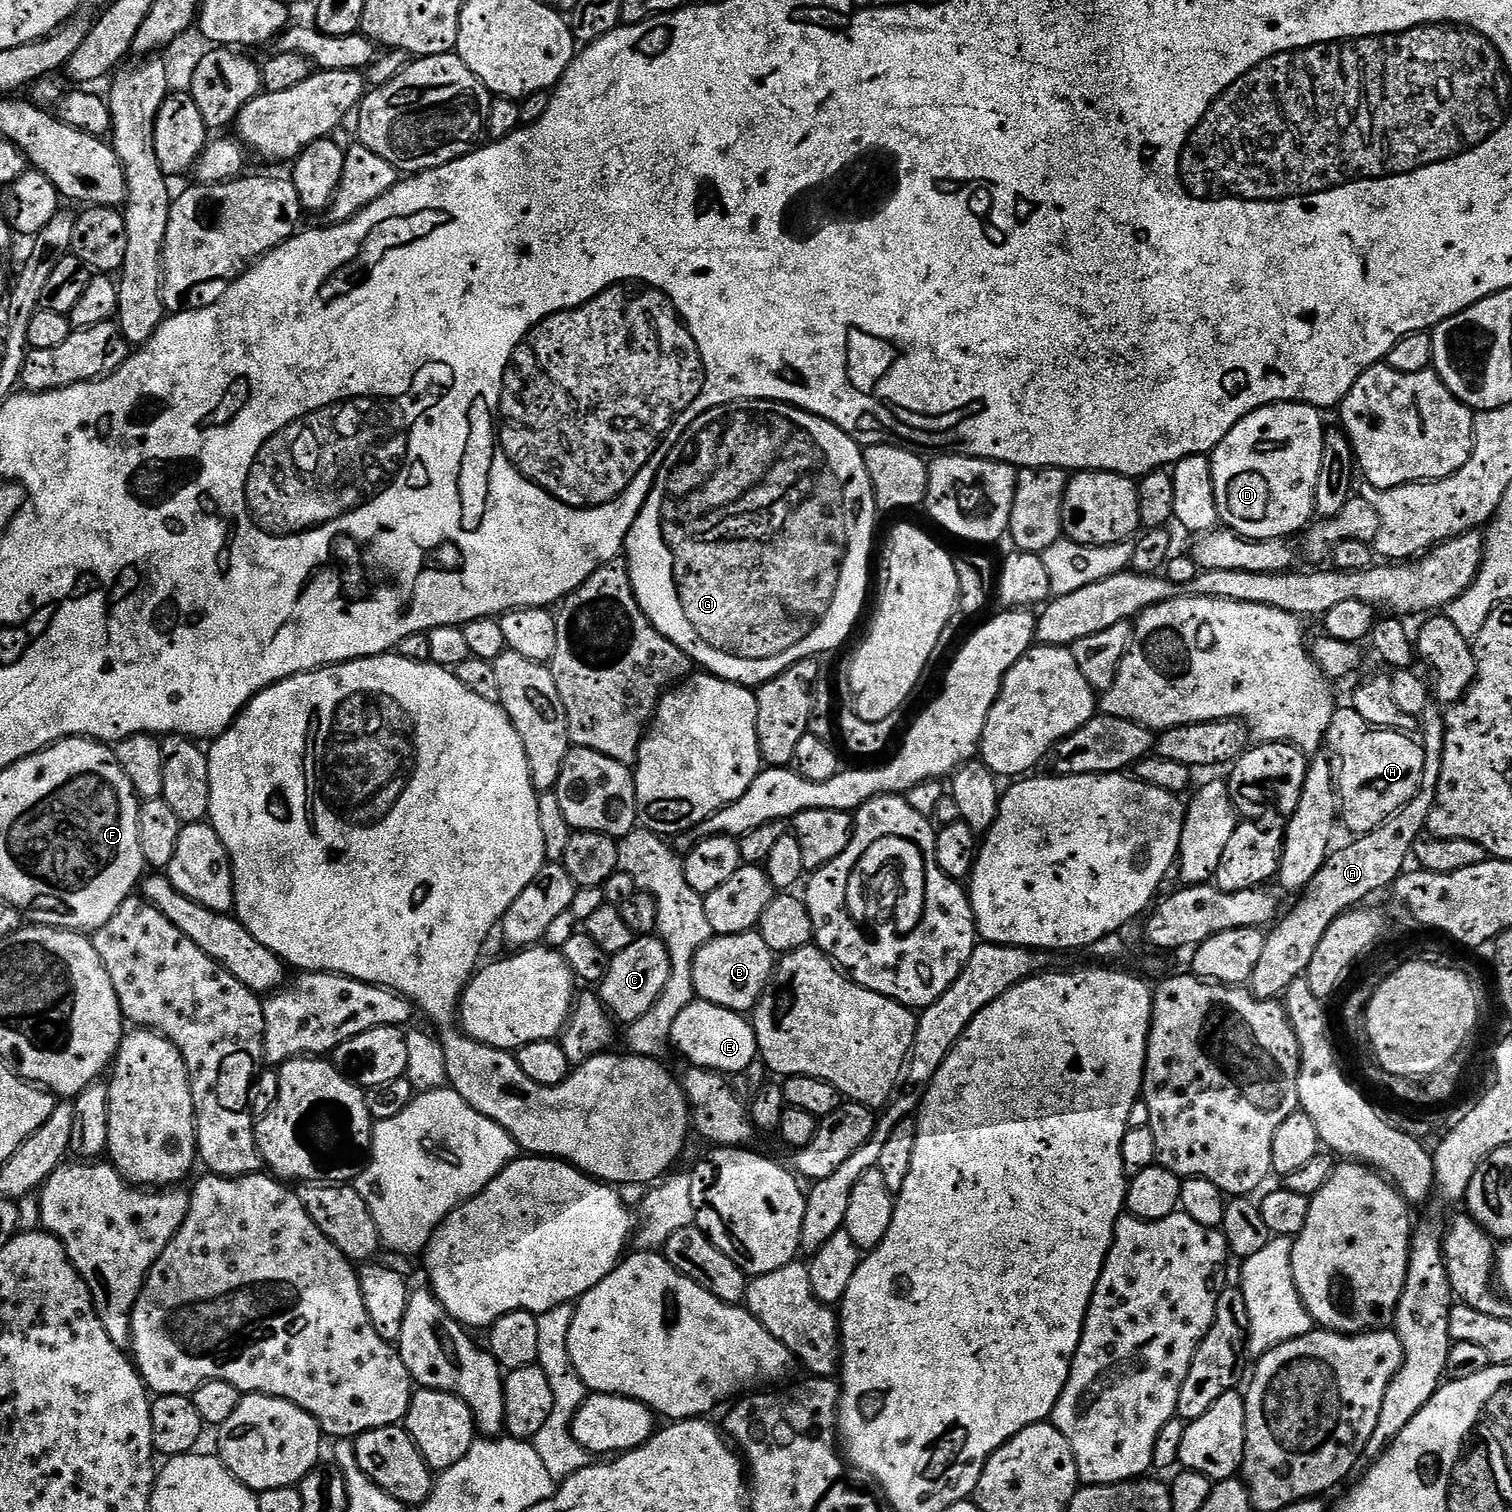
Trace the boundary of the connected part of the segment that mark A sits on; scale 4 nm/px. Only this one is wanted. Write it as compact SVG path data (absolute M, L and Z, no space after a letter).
M1430 702L1422 717L1422 743L1424 765L1420 789L1382 826L1374 831L1359 835L1356 840L1329 853L1321 870L1301 893L1294 908L1273 925L1265 935L1262 955L1254 968L1248 986L1259 1000L1273 1000L1283 995L1290 982L1299 979L1309 968L1310 959L1318 948L1318 943L1337 917L1361 905L1370 894L1389 889L1409 863L1413 844L1427 827L1430 806L1438 790L1438 778L1442 774L1442 754L1444 753L1444 712L1441 705Z

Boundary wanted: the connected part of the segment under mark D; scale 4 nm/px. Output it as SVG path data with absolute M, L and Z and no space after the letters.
M1281 402L1279 404L1268 404L1265 408L1254 410L1246 418L1242 418L1218 442L1218 446L1210 453L1212 461L1212 477L1214 478L1214 498L1218 502L1218 514L1223 527L1232 528L1238 535L1246 537L1247 540L1273 540L1274 538L1292 538L1295 532L1303 533L1309 527L1314 516L1316 503L1314 502L1314 486L1318 486L1318 469L1322 467L1322 446L1324 445L1324 434L1326 425L1322 417L1321 409L1313 408L1310 404L1298 404L1295 402Z

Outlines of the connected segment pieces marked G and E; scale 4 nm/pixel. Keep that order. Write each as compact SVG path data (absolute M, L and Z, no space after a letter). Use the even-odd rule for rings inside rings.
M737 400L737 401L736 401L736 403L735 403L735 404L723 404L723 405L722 405L722 406L718 406L718 407L717 407L717 408L712 408L712 409L710 409L710 411L709 411L709 412L704 412L704 413L702 413L702 415L700 415L700 417L699 417L699 418L698 418L698 419L697 419L697 420L696 420L696 421L694 421L694 422L693 422L693 423L692 423L692 425L691 425L691 426L689 426L689 427L688 427L688 429L686 429L686 430L685 430L685 432L683 432L683 434L681 434L681 436L680 436L680 437L679 437L679 438L678 438L678 442L677 442L677 443L676 443L676 445L675 445L675 446L673 446L673 448L672 448L672 449L671 449L671 450L670 450L670 454L669 454L669 455L668 455L668 456L667 456L667 458L666 458L666 459L664 459L664 465L663 465L663 466L662 466L662 467L660 467L660 472L659 472L659 473L658 473L658 475L656 475L656 480L655 480L655 481L654 481L654 483L653 483L653 484L652 484L652 489L650 489L650 490L649 490L649 492L648 492L648 501L646 501L646 503L644 503L644 505L643 505L643 506L642 506L642 510L641 510L641 511L640 511L640 513L639 513L639 514L637 514L637 516L636 516L636 520L635 520L635 521L634 521L634 523L632 523L632 529L630 529L630 531L629 531L629 532L628 532L628 538L627 538L627 541L626 541L626 563L627 563L627 566L628 566L628 573L629 573L629 574L630 574L630 578L631 578L631 579L632 579L632 589L633 589L633 590L634 590L634 594L635 594L635 595L636 595L636 601L637 601L637 602L639 602L639 603L640 603L640 608L641 608L641 609L642 609L642 610L643 610L643 612L644 612L644 613L645 613L645 614L646 614L646 618L647 618L647 619L648 619L648 621L650 621L650 622L651 622L651 623L652 623L652 624L653 624L653 626L654 626L654 627L656 627L656 628L657 628L657 629L658 629L658 630L659 630L659 631L660 631L660 633L661 633L661 634L662 634L662 635L664 635L664 636L665 636L665 637L666 637L666 638L670 638L670 642L674 642L674 646L678 646L678 647L679 647L679 648L681 648L681 650L682 650L682 651L684 651L684 652L685 652L685 653L686 653L686 654L687 654L687 656L689 656L689 658L691 658L691 659L692 659L692 662L693 662L693 665L696 665L696 666L699 666L699 667L700 667L700 668L701 668L701 669L703 669L703 671L705 671L705 672L707 672L707 673L709 673L709 674L711 674L711 675L714 675L714 676L721 676L721 678L723 678L723 679L724 679L724 680L729 680L729 681L730 681L730 682L734 682L734 683L735 683L735 684L742 684L742 685L745 685L745 686L759 686L759 685L761 685L761 684L765 684L765 683L766 683L766 681L768 681L768 680L773 680L773 678L775 678L775 677L776 677L776 676L777 676L777 674L778 674L778 673L780 673L780 672L785 672L785 670L787 670L787 668L788 668L788 667L790 667L790 665L792 665L792 664L797 664L797 662L798 662L798 661L799 661L799 660L802 660L802 659L804 659L804 657L805 657L805 656L815 656L815 657L819 657L819 656L820 656L820 655L821 655L821 653L820 653L820 652L832 652L832 651L834 651L834 650L835 650L835 648L840 648L840 647L842 647L842 646L843 646L843 644L844 644L844 643L846 643L846 642L847 642L847 640L848 640L848 635L850 635L850 634L851 634L851 632L852 632L852 627L854 627L854 626L855 626L855 624L856 624L856 623L858 623L858 622L859 622L859 620L860 620L860 615L862 615L862 614L863 614L863 612L864 612L864 599L866 599L866 598L867 598L867 596L868 596L868 559L870 559L870 558L871 558L871 556L872 556L872 535L874 535L874 534L875 534L875 532L876 532L876 516L877 516L877 517L878 517L878 509L877 509L877 506L876 506L876 499L875 499L875 498L874 498L874 490L873 490L873 489L872 489L872 483L871 483L871 482L870 482L870 474L866 474L866 462L865 462L865 461L864 461L864 448L863 448L863 447L861 447L861 445L859 445L859 444L857 444L857 443L856 443L856 441L855 441L855 439L853 439L853 437L851 437L851 436L849 436L849 435L848 435L848 433L846 433L846 432L843 432L843 431L842 431L842 429L841 429L841 428L840 428L840 427L838 427L838 426L837 426L837 425L836 425L836 424L832 424L832 423L830 423L830 422L829 422L829 421L828 421L828 420L824 420L824 419L822 419L822 418L821 418L821 417L820 417L820 416L816 416L816 415L814 415L814 414L813 414L813 412L803 412L803 410L802 410L802 409L800 409L800 408L794 408L794 407L792 407L792 405L790 405L790 404L780 404L780 403L778 403L778 402L777 402L777 401L776 401L776 400ZM824 474L828 474L828 480L830 480L830 476L836 476L836 477L837 477L837 478L838 478L838 486L842 486L842 502L843 502L843 503L844 503L844 504L828 504L828 494L822 494L822 492L818 492L818 488L816 488L816 486L818 486L818 480L826 480L826 478L824 478ZM836 562L842 562L842 566L841 566L841 567L840 567L840 568L834 568L834 566L837 566L837 565L836 565ZM816 564L822 564L822 568L820 568L820 570L824 570L824 572L822 572L822 574L824 574L824 576L822 576L822 578L816 578ZM834 570L840 570L840 577L839 577L839 578L834 578L834 576L830 576L830 572L832 572L832 574L834 574ZM818 582L820 582L820 584L832 584L832 585L834 585L834 587L835 587L835 588L836 588L836 589L835 589L835 590L834 590L834 598L833 598L833 599L832 599L832 601L831 601L831 602L830 602L830 606L829 606L829 607L828 607L828 609L827 609L827 610L826 610L826 614L825 614L825 615L824 615L824 617L823 617L823 618L822 618L822 619L821 619L821 620L819 620L819 619L818 619L818 618L817 618L817 617L816 617L816 584L818 584Z
M699 998L692 1000L678 1014L671 1027L670 1042L681 1044L684 1048L696 1048L695 1067L710 1069L724 1076L746 1071L759 1057L757 1036L751 1021L743 1013L726 1010Z

